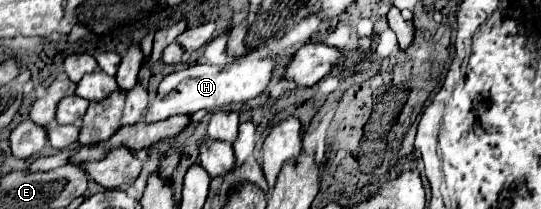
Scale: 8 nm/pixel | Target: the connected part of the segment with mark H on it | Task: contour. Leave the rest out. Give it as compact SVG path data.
M246 58L238 64L226 64L226 66L210 66L210 64L194 64L180 72L168 74L158 90L156 100L148 106L144 114L144 122L160 122L176 114L192 114L196 110L208 110L212 108L224 108L230 110L234 106L240 106L242 102L260 96L260 92L270 82L274 70L272 58Z

